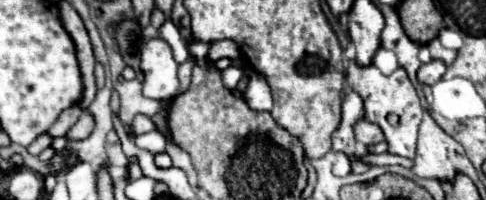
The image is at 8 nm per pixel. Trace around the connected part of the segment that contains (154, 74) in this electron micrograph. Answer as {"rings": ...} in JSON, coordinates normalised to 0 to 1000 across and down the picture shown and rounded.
{"rings":[[[327,185],[305,195],[292,230],[288,300],[300,485],[329,505],[366,465],[366,315],[342,205]]]}

